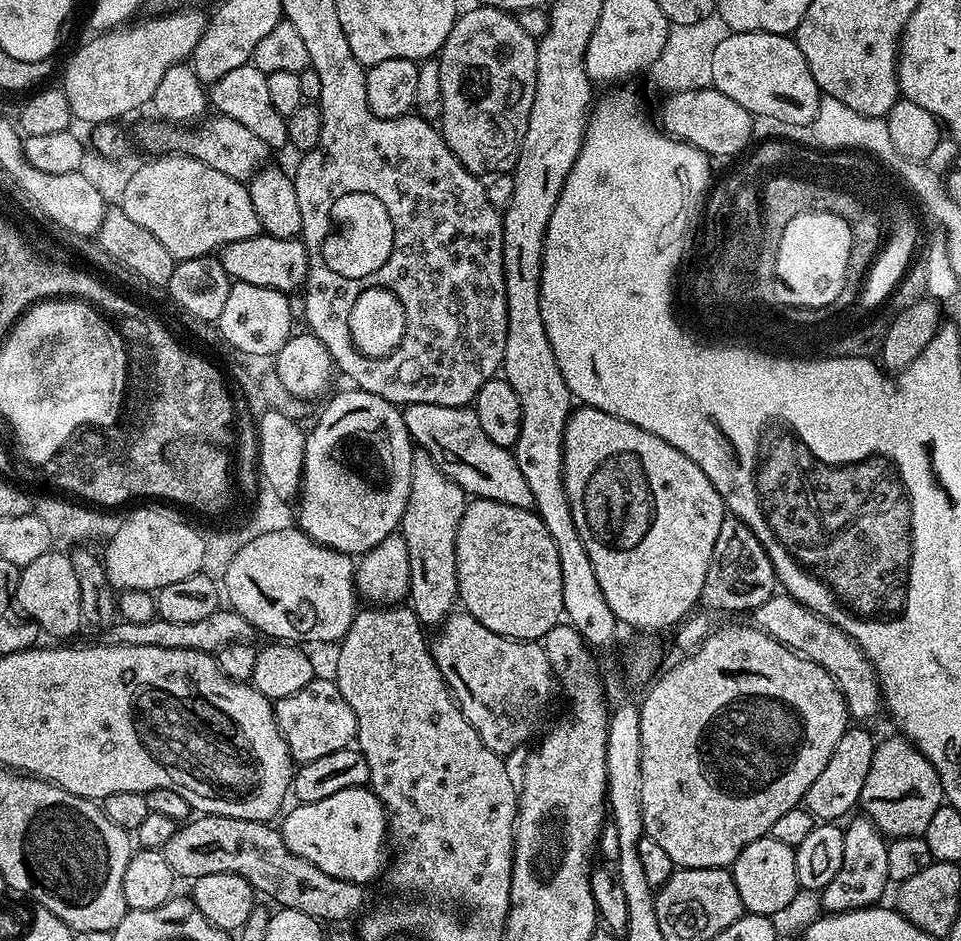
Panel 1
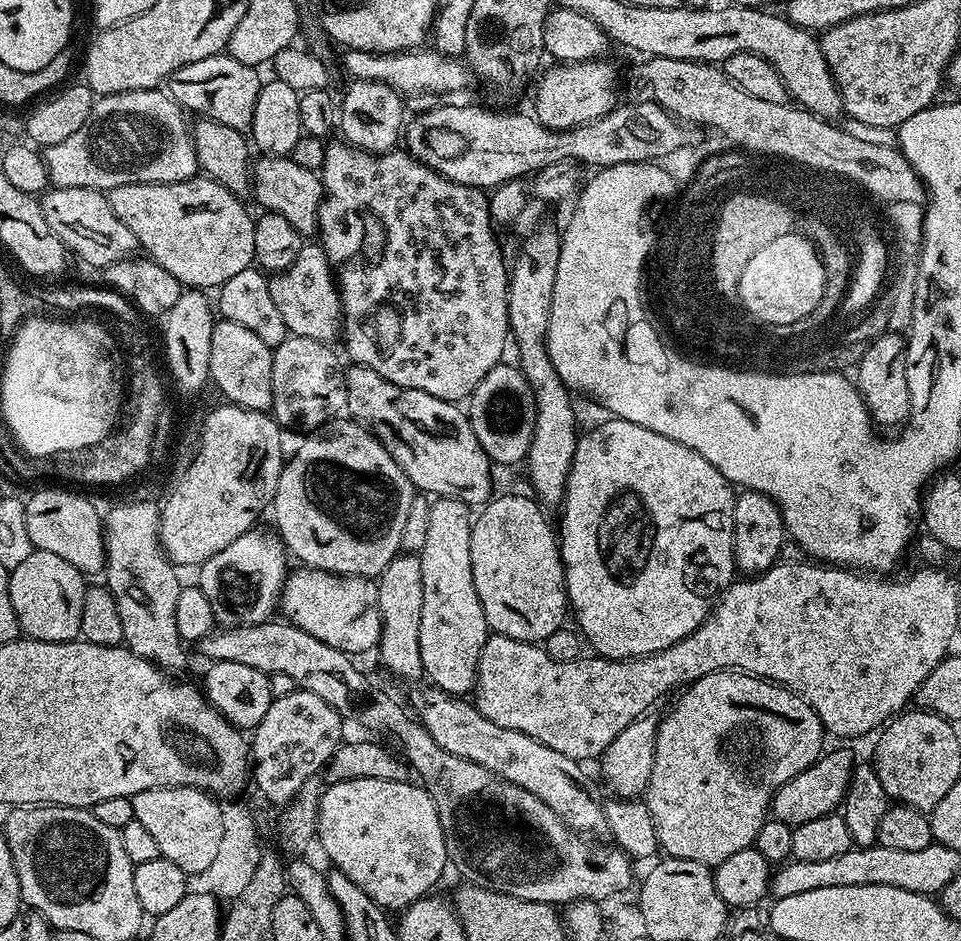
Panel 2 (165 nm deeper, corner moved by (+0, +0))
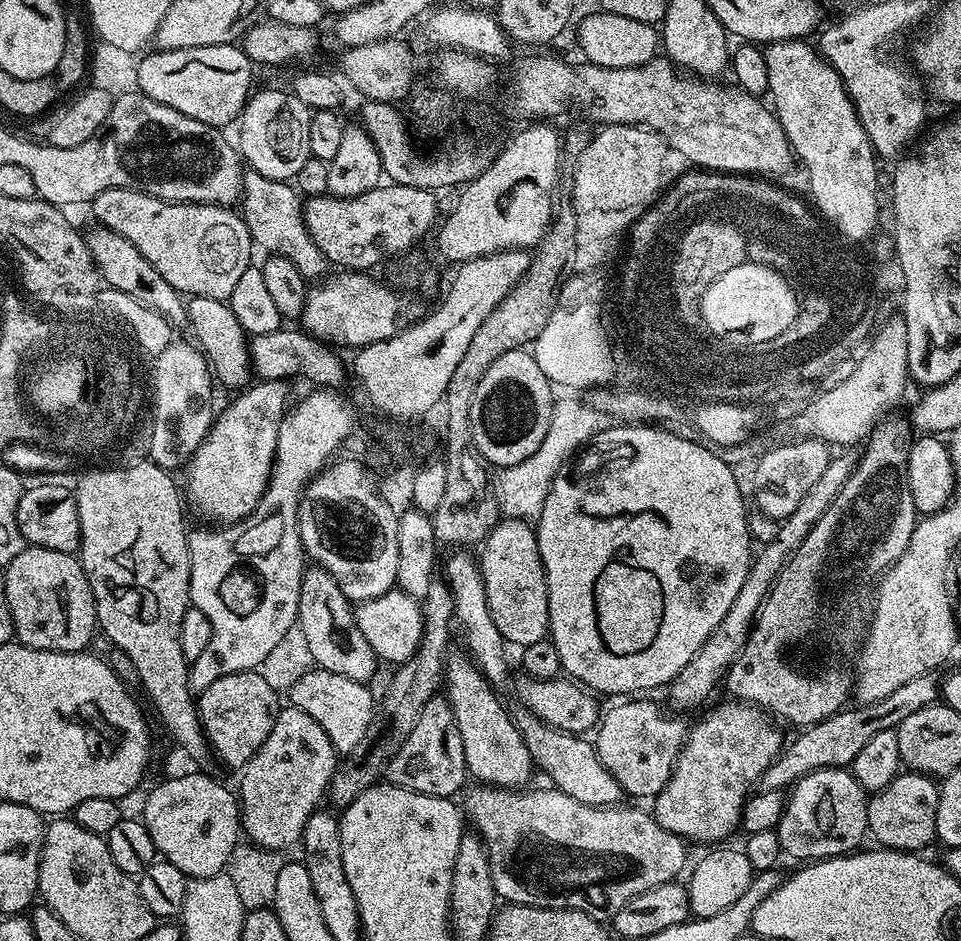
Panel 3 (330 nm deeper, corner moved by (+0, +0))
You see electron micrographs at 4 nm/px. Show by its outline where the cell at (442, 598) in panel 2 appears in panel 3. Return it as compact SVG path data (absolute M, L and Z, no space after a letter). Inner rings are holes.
M449 655L443 671L443 683L446 685L446 699L452 708L454 722L458 722L458 734L462 734L469 777L497 788L527 785L527 780L534 773L530 750L526 750L526 742L522 742L522 734L518 734L511 711L507 707L504 709L503 702L496 697L497 689L483 676L471 656Z

